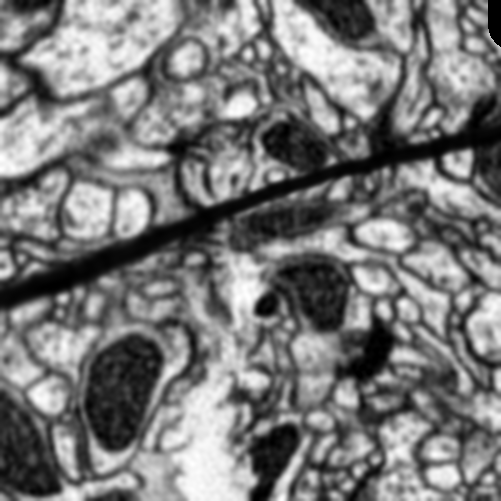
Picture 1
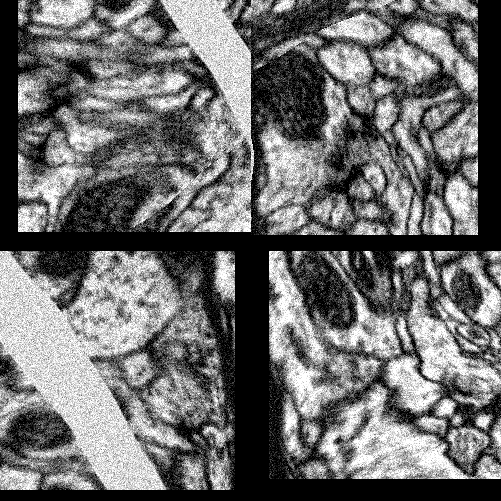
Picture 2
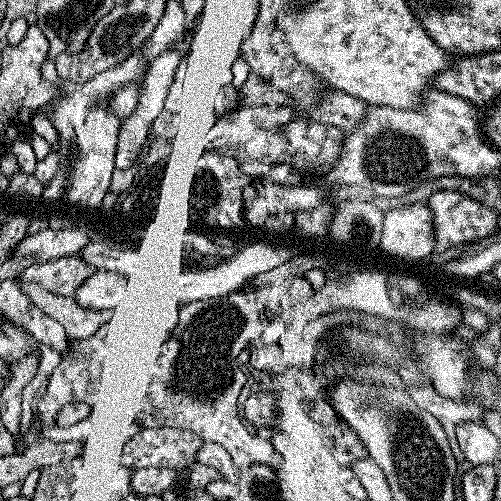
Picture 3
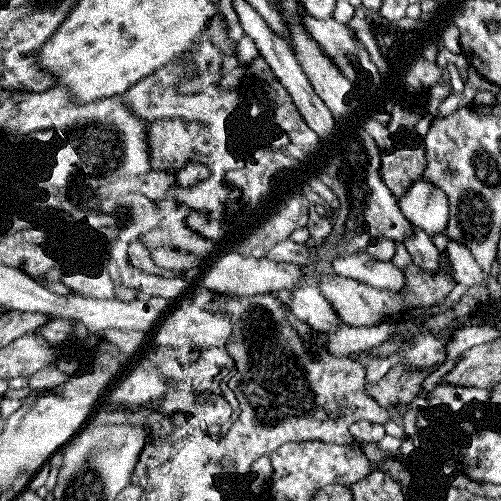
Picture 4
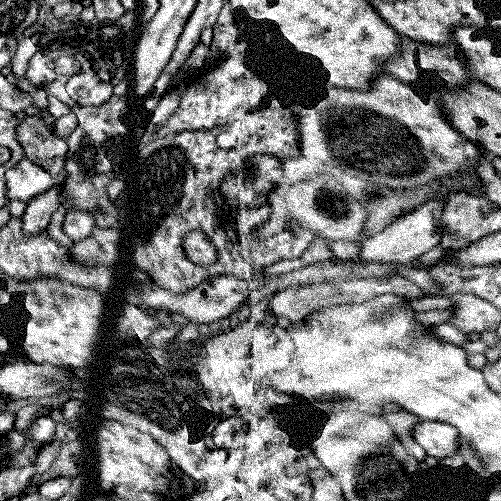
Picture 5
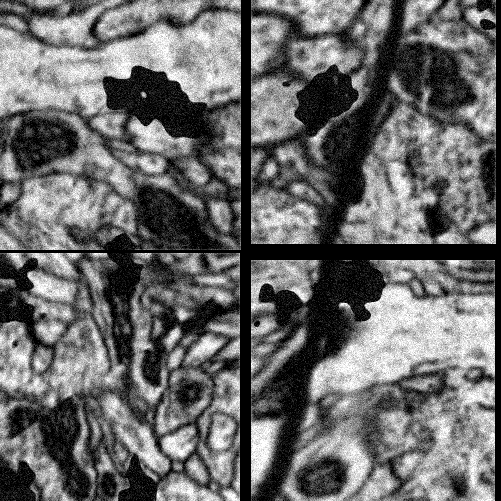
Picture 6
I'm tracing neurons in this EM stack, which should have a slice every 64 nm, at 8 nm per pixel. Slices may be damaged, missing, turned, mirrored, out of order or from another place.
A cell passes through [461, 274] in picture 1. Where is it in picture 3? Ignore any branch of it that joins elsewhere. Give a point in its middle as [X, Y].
[62, 276]

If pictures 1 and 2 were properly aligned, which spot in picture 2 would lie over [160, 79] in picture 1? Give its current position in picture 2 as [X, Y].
[154, 364]

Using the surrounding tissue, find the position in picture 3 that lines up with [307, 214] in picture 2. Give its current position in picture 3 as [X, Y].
[193, 449]

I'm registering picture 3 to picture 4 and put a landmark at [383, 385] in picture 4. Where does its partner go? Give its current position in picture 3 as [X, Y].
[42, 361]

